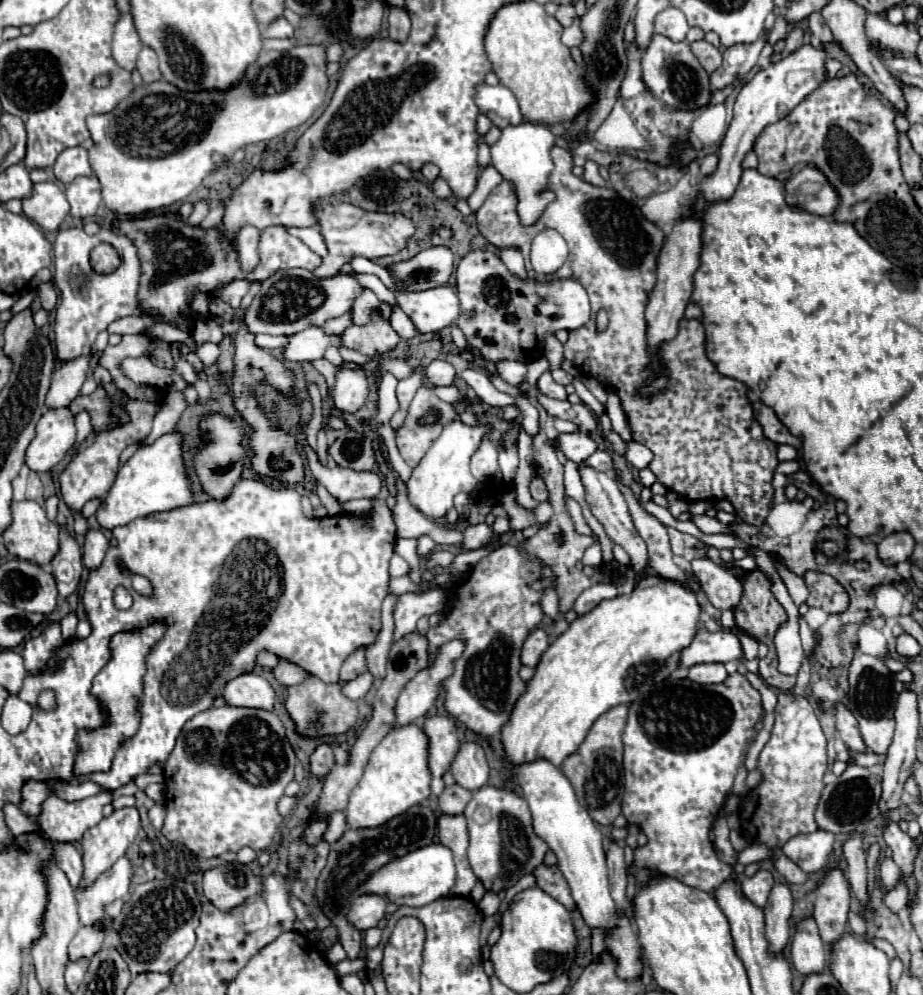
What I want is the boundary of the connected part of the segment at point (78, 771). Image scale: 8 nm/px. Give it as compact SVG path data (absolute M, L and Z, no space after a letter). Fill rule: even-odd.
M152 621L136 631L120 631L112 635L112 655L110 661L102 667L102 671L92 681L92 695L100 701L106 721L102 727L92 731L78 731L76 735L76 763L74 763L74 775L90 775L98 771L110 771L112 759L116 757L116 751L120 745L134 737L140 727L140 699L144 691L144 675L146 675L146 657L150 655L152 647L164 637L166 623L164 621Z

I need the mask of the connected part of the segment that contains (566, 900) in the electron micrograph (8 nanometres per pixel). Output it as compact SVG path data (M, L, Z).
M542 863L540 867L536 867L536 871L532 871L532 875L536 877L536 887L540 887L544 893L552 895L556 901L560 901L564 907L568 907L570 913L576 911L572 891L570 891L568 881L564 879L562 871L558 869L558 865Z

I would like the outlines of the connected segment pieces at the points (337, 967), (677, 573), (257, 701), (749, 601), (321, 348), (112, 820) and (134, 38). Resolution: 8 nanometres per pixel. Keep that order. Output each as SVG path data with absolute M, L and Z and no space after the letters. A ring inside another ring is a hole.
M357 958L352 961L345 959L344 961L334 964L332 967L338 977L340 977L340 975L343 977L350 973L357 973L358 971L366 970L366 959Z
M620 485L620 491L626 497L630 515L632 515L634 525L636 525L636 531L646 541L646 547L648 547L648 567L654 573L658 573L660 577L686 581L686 573L672 561L672 551L668 547L666 525L662 525L654 515L650 515L642 507L642 503L636 501L636 497L630 493L628 487Z
M244 673L226 683L224 699L226 705L232 707L256 707L270 711L274 705L274 689L264 677L256 673Z
M750 571L744 575L742 579L744 583L744 597L740 601L740 605L734 609L734 619L736 619L736 627L740 631L744 631L746 635L754 637L756 641L764 641L768 645L768 655L764 659L760 659L760 677L770 685L776 687L780 691L790 691L794 687L794 683L774 683L774 661L776 661L776 651L774 651L774 633L776 629L786 621L786 611L784 607L776 601L774 593L772 593L772 583L770 579L762 573L762 571Z
M308 327L290 337L284 349L284 359L288 361L314 361L324 357L328 345L340 343L340 335L328 335L322 327Z
M136 807L114 809L110 817L104 817L96 827L88 829L82 837L82 851L84 851L82 853L82 861L84 861L82 887L90 885L100 873L108 871L108 867L112 867L112 863L116 863L116 859L120 859L126 853L126 849L130 847L138 831L140 831L140 815Z
M126 13L118 19L116 29L114 29L114 41L112 41L112 55L116 59L116 63L122 69L134 71L136 69L136 59L138 53L142 49L142 41L136 33L136 27L132 23L132 15Z

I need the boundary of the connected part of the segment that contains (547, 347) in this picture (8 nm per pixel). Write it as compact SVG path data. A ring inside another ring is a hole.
M546 333L544 335L544 355L550 361L550 369L560 367L560 363L564 361L564 353L562 353L562 343L556 339L554 333Z

